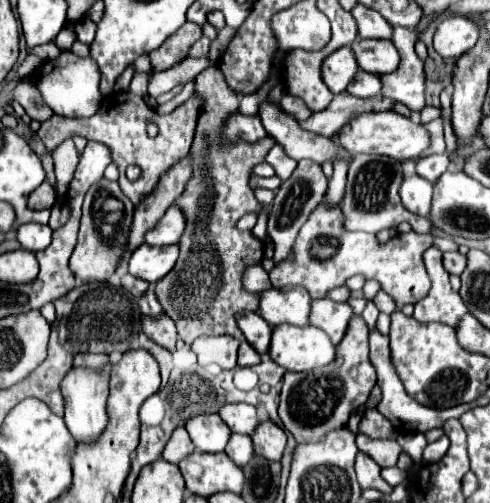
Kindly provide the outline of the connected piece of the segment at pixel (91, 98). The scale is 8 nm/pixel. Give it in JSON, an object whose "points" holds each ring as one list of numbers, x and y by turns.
{"points":[[64,50,54,62,44,64,38,72,34,72,32,78,40,96,52,108,54,114,70,118,88,118,100,106,102,100,102,94,98,90,100,70,92,58,78,58,71,50]]}

